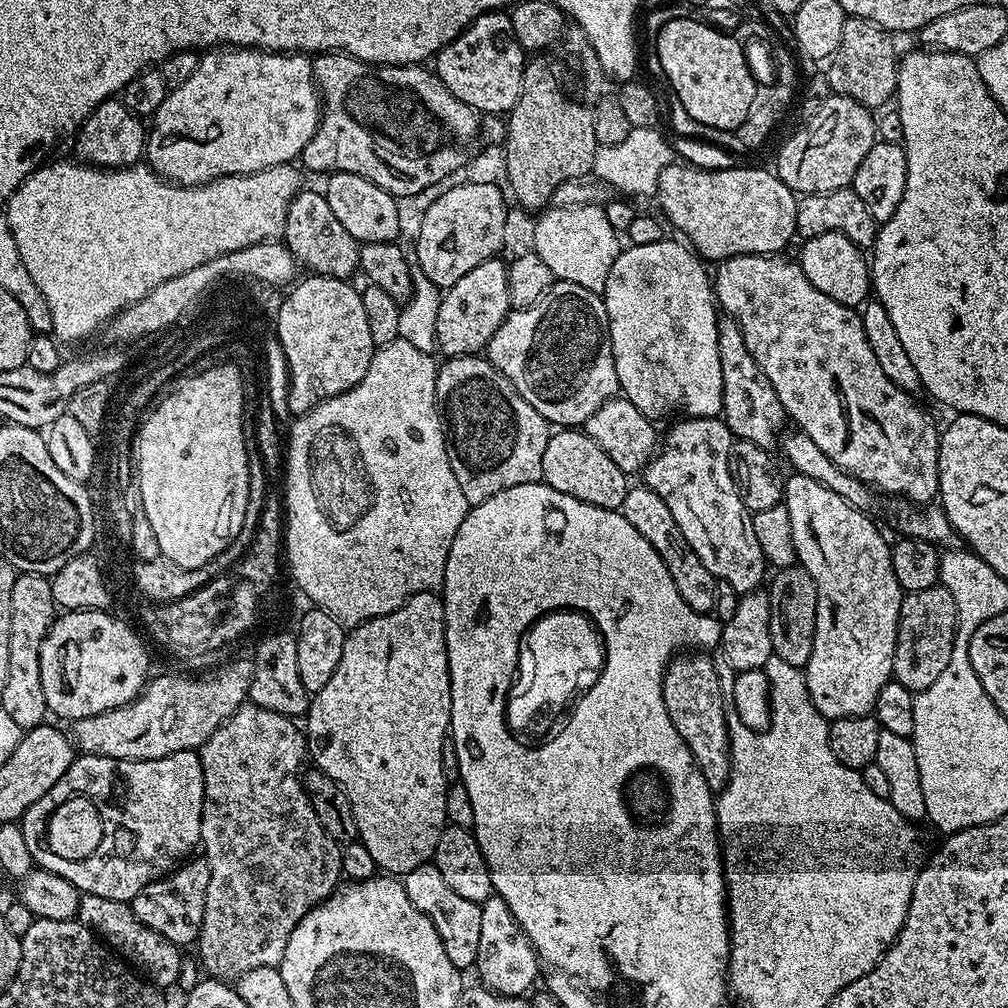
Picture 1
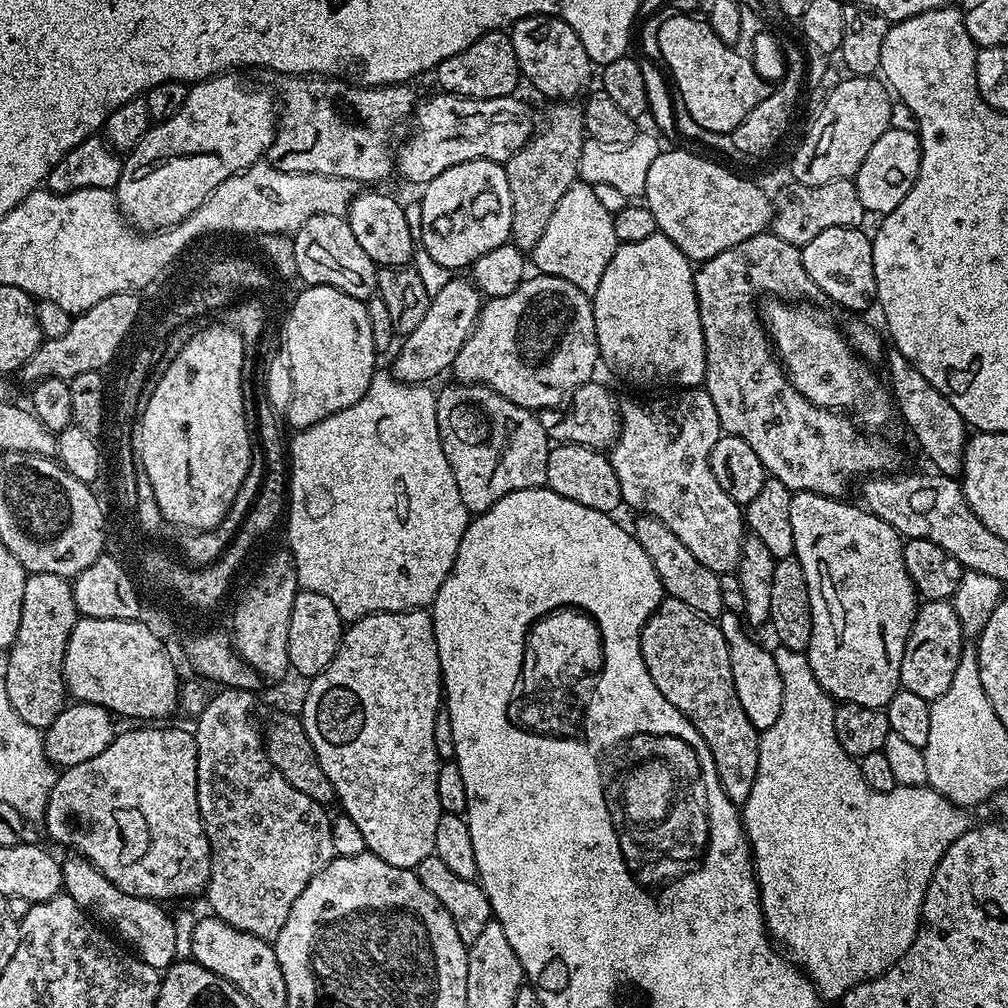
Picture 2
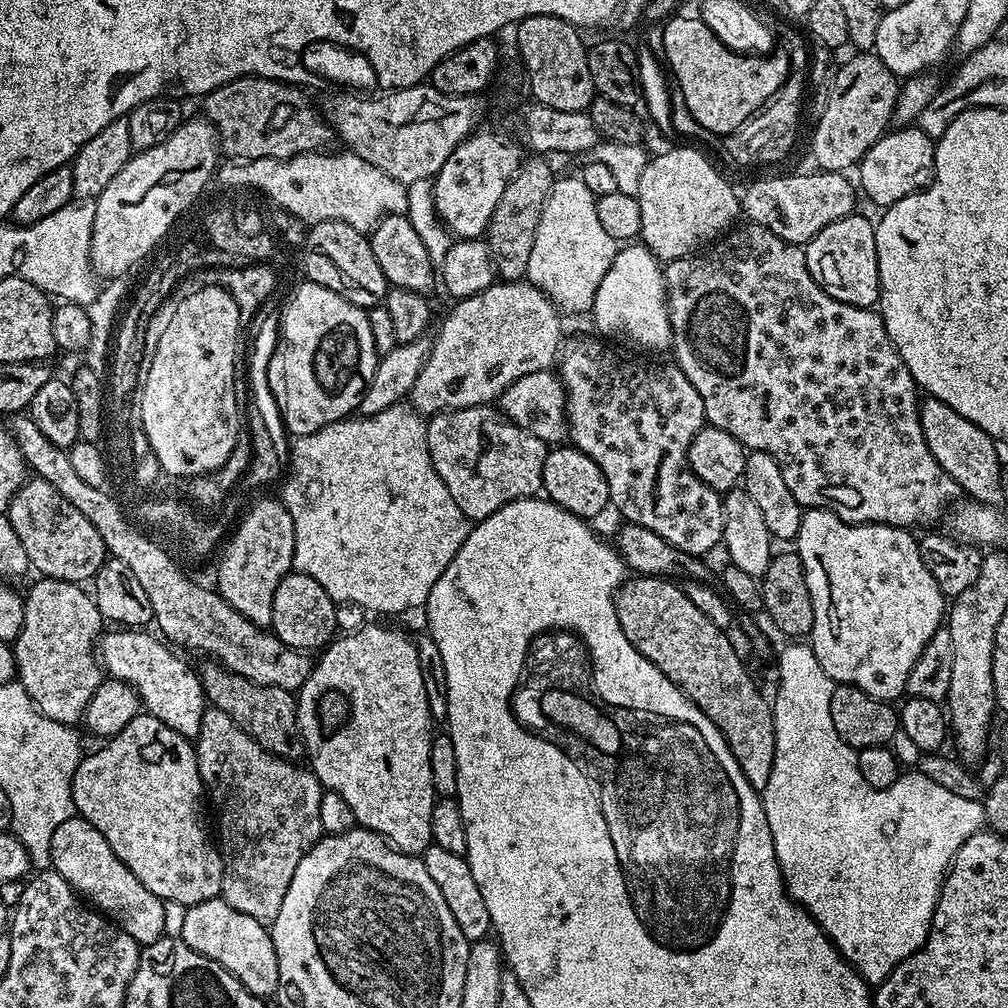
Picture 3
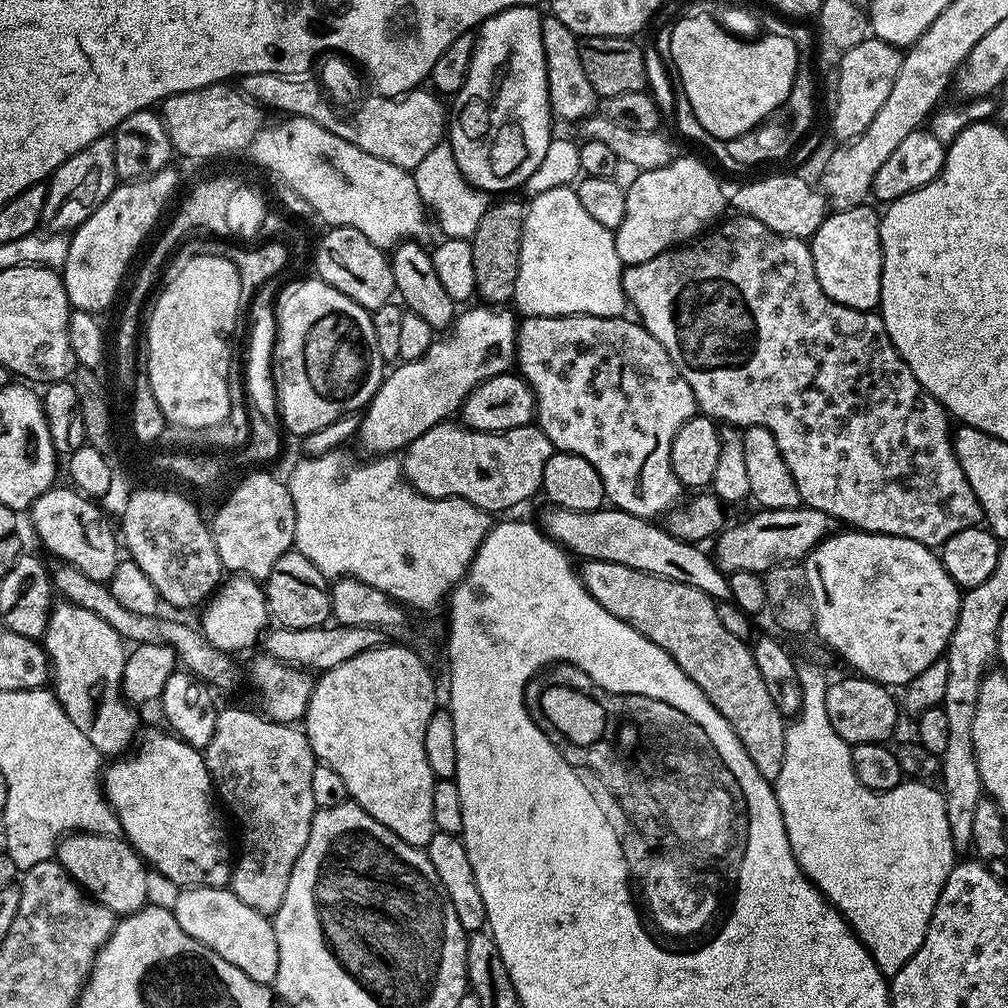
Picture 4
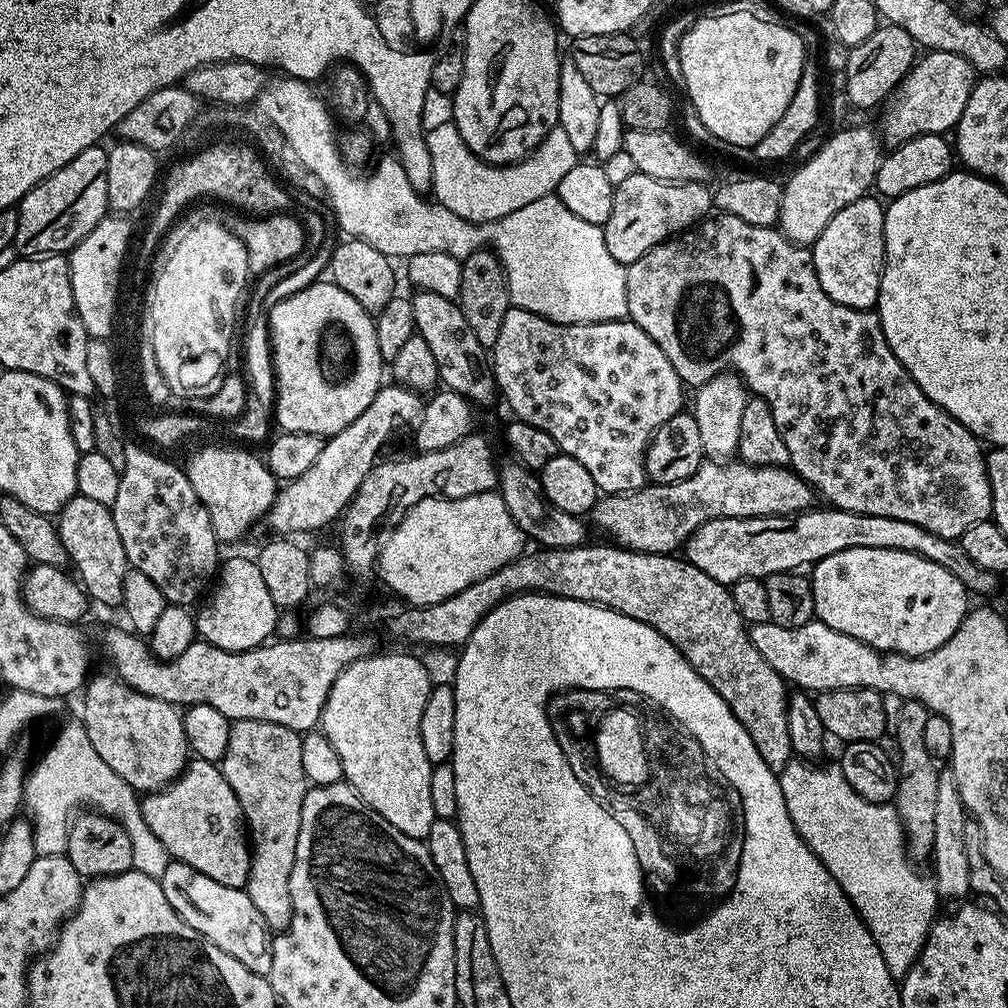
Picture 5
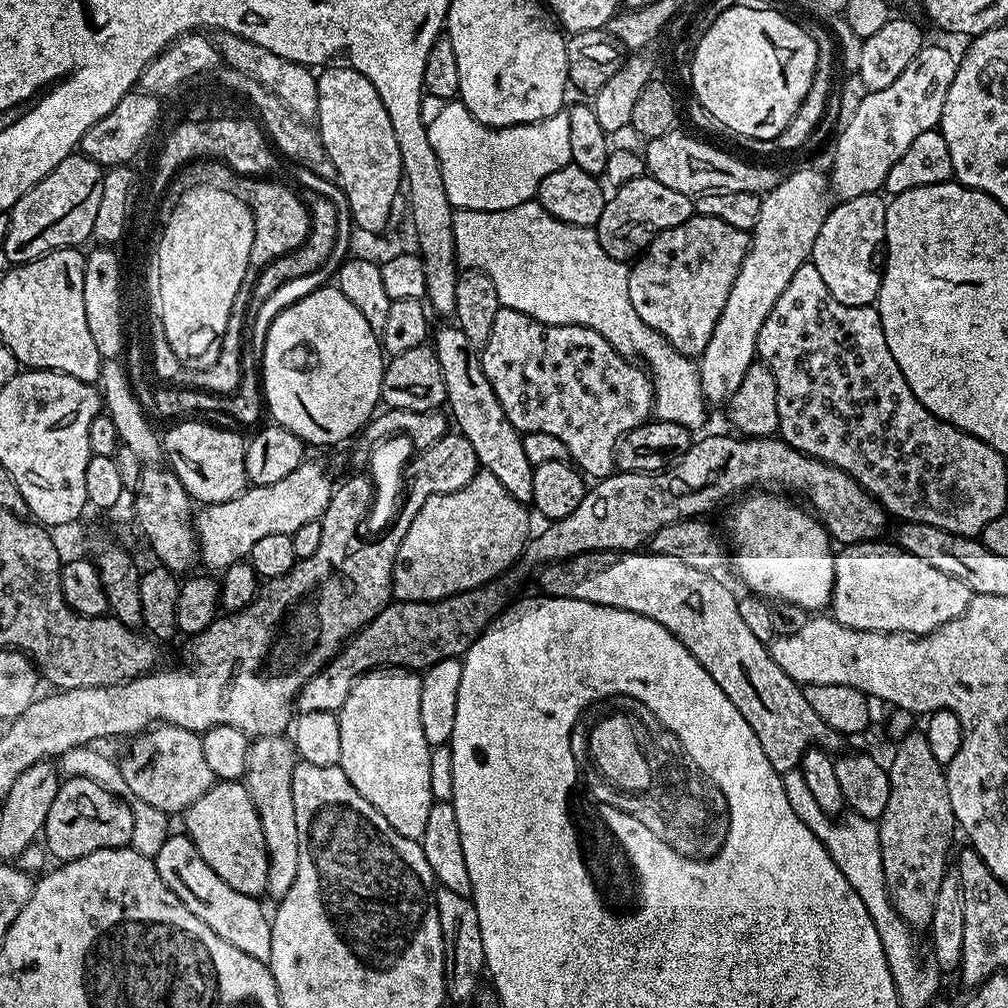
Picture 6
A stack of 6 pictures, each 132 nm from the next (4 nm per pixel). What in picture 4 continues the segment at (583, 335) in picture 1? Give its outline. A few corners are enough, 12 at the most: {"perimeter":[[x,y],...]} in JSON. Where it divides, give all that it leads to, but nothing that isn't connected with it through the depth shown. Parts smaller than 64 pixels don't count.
{"perimeter":[[515,311],[459,313],[397,363],[358,441],[396,454],[516,359]]}

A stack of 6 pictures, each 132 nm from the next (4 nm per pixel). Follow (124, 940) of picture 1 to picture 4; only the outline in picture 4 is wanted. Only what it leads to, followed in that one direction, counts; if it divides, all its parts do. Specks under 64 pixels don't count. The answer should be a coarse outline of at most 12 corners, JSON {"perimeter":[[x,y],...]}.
{"perimeter":[[71,833],[55,859],[114,914],[149,903],[149,869],[132,845]]}

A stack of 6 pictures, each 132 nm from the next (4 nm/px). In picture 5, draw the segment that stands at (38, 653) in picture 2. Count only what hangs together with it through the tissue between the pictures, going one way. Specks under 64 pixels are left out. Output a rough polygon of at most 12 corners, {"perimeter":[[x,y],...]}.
{"perimeter":[[93,675],[82,723],[140,794],[190,759],[181,709]]}

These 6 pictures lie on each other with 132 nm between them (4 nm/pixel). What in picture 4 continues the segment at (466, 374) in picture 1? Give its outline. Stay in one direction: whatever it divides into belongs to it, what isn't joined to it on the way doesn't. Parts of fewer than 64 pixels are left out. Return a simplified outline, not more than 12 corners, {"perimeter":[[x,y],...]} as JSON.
{"perimeter":[[435,424],[402,452],[435,500],[497,514],[541,491],[550,438]]}

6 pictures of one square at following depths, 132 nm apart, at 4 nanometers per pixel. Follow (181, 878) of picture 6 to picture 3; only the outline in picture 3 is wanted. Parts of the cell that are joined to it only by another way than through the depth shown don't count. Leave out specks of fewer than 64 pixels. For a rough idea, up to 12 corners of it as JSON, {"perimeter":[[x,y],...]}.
{"perimeter":[[223,898],[186,907],[180,939],[275,997],[272,933]]}

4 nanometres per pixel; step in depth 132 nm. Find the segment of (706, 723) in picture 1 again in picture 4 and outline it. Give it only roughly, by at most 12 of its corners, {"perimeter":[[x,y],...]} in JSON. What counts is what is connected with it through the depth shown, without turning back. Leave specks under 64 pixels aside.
{"perimeter":[[585,560],[584,588],[662,646],[775,782],[786,718],[717,601]]}

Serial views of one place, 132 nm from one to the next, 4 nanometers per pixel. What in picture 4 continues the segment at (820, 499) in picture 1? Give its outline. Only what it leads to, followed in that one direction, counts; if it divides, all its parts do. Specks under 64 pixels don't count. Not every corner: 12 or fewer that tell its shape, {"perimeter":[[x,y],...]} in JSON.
{"perimeter":[[922,542],[802,561],[815,635],[885,686],[947,653],[961,589]]}

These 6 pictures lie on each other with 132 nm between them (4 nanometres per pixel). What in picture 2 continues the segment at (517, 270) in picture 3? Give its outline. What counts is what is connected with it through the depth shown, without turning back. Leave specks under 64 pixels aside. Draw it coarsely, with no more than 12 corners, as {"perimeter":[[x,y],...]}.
{"perimeter":[[552,102],[544,129],[504,165],[510,240],[536,249],[577,183],[586,139],[575,103]]}

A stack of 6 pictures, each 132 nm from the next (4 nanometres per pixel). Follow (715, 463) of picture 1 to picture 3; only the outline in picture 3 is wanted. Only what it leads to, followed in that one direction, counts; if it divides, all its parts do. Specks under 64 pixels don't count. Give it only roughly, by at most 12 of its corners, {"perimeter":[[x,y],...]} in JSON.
{"perimeter":[[599,335],[558,357],[571,443],[611,507],[686,554],[724,538],[688,465],[706,426],[675,363]]}

